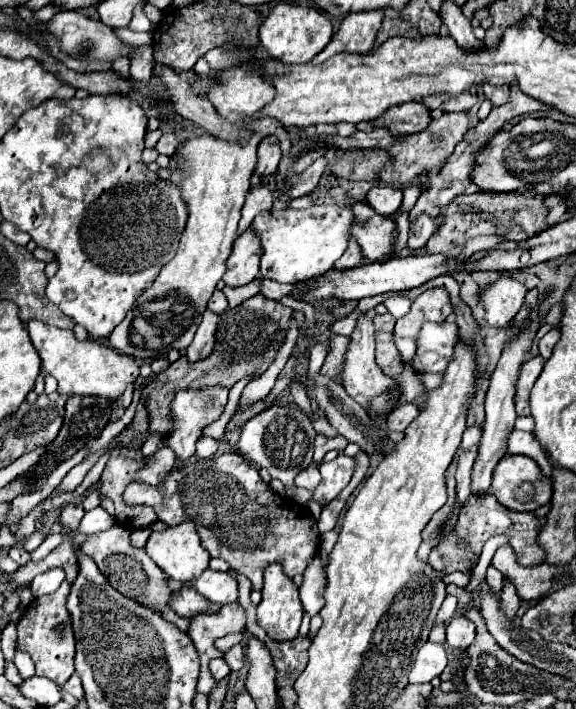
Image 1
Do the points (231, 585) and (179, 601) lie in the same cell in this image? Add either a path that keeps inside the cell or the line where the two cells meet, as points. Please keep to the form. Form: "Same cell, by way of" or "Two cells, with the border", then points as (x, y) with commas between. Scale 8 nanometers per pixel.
Two cells, with the border (191, 584), (204, 598), (221, 607)

